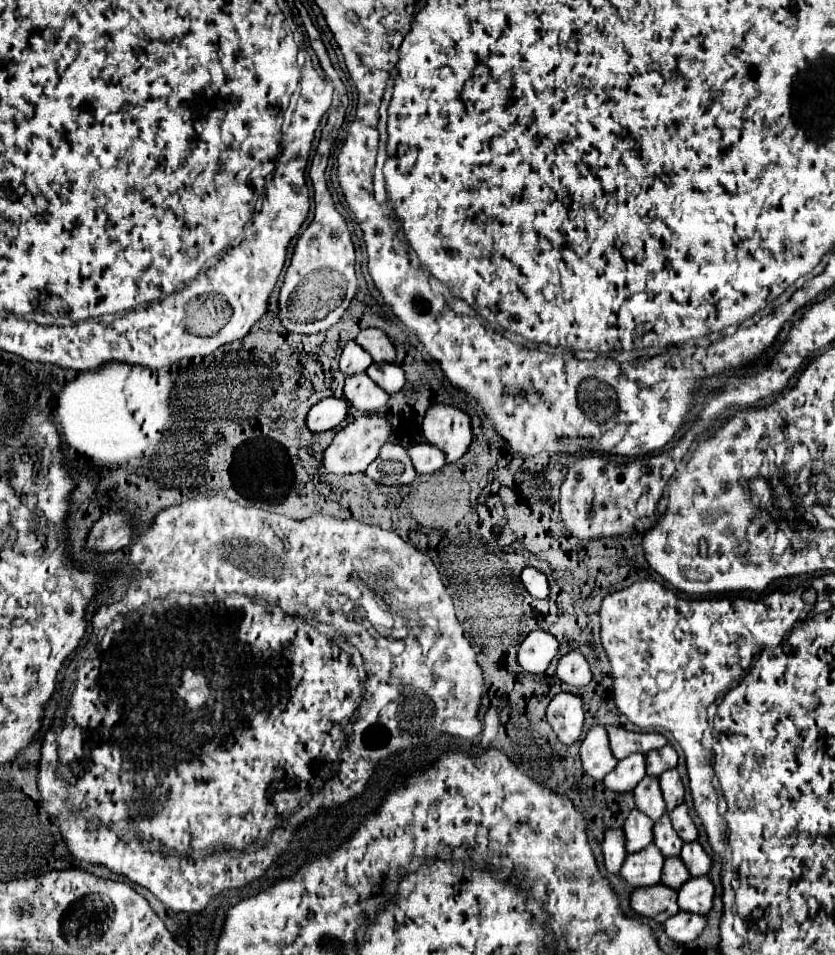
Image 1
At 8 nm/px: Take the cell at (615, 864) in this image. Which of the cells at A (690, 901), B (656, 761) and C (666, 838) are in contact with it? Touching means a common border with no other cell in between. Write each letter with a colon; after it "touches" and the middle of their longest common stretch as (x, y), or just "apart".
A: apart
B: apart
C: apart

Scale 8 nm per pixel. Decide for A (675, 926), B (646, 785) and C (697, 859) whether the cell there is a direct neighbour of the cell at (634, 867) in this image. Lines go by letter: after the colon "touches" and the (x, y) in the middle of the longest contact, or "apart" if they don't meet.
A: apart
B: apart
C: apart

